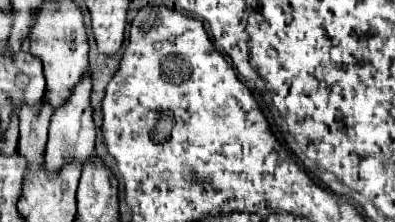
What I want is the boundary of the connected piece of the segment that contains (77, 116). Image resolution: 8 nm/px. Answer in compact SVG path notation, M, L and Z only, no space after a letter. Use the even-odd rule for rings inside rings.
M85 74L83 80L79 80L79 84L71 90L71 96L53 112L49 126L49 142L45 152L47 168L59 170L69 158L75 158L83 164L91 154L95 154L95 124L93 124L93 108L89 96L91 96L91 76Z

